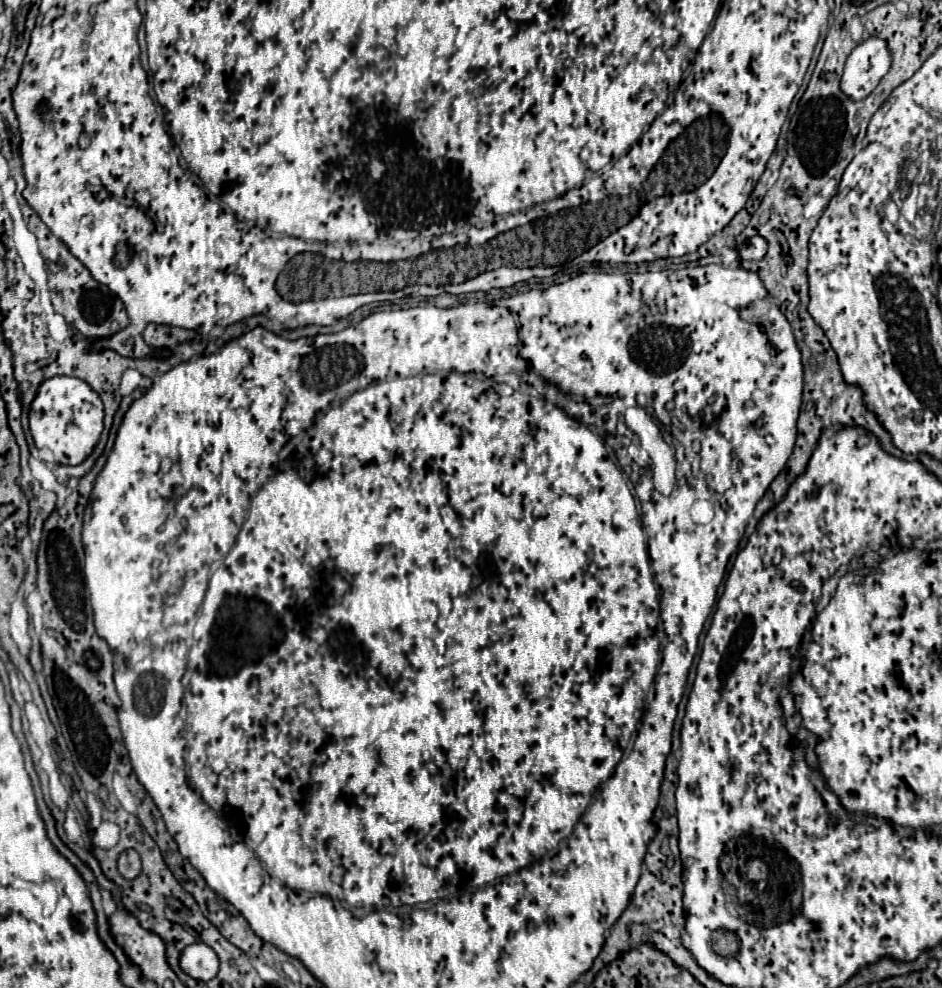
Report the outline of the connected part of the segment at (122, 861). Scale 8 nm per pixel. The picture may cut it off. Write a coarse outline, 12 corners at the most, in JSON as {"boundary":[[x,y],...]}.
{"boundary":[[128,849],[118,859],[124,879],[140,875],[140,855]]}

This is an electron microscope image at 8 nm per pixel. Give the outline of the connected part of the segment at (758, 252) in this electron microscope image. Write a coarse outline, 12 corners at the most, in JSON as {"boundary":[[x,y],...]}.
{"boundary":[[762,237],[748,239],[740,249],[740,257],[760,261],[766,255]]}

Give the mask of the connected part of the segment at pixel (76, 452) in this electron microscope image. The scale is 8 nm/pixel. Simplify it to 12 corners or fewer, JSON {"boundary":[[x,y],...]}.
{"boundary":[[68,375],[30,405],[36,447],[62,465],[92,453],[104,429],[98,393]]}

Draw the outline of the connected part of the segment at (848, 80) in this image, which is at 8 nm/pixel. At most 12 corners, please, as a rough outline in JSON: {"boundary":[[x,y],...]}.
{"boundary":[[868,37],[846,59],[840,87],[860,101],[888,73],[886,39]]}

